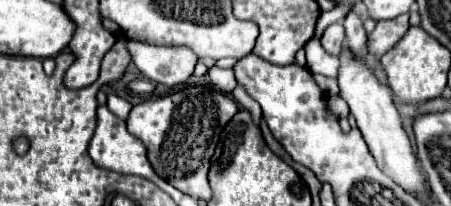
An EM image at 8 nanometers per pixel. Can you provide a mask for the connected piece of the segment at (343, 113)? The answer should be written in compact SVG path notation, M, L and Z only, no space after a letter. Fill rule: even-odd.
M339 95L329 97L329 101L327 101L327 109L329 109L331 113L335 113L337 117L347 117L347 103L345 103Z

